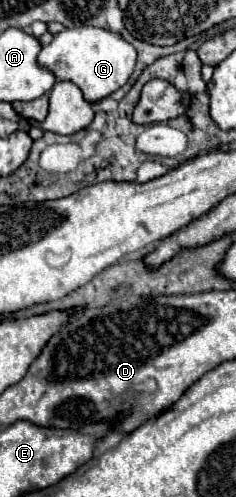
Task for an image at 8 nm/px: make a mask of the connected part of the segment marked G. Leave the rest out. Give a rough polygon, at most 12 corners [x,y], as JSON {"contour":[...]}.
{"contour":[[56,33],[38,65],[96,103],[128,81],[136,51],[118,33]]}

